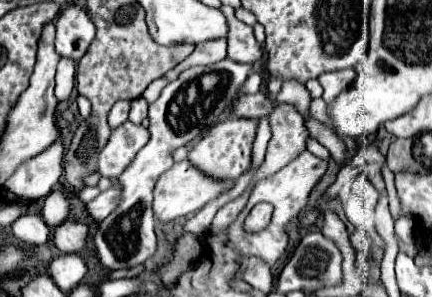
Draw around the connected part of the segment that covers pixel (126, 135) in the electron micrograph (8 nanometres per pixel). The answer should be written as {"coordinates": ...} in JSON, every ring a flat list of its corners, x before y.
{"coordinates":[[130,121,118,125,112,131,106,147,100,151,98,157,100,175,116,179,120,171,124,171,124,167,128,167,128,163,136,157,136,153,148,143,148,139,150,133,142,125,134,125]]}

